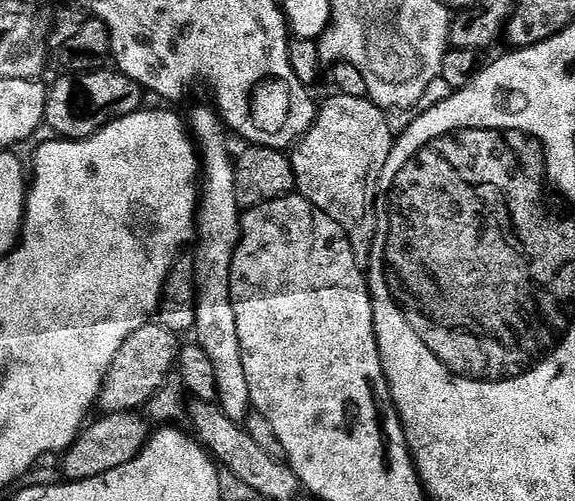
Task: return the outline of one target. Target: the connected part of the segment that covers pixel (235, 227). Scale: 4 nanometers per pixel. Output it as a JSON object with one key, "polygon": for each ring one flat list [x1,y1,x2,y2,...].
{"polygon":[[198,105,186,115,186,123,197,144,201,158,201,191,197,206,197,232,194,241,195,259,195,327,196,344,209,356,216,379,217,404,230,419,243,422,250,412,251,401,242,364,238,325,230,295,229,271,232,255,240,240,242,213,236,194,236,169,233,154,228,149,226,127,219,113,211,106]]}

